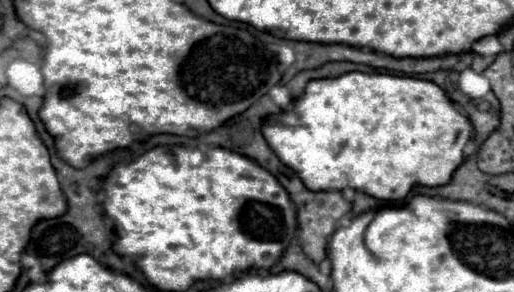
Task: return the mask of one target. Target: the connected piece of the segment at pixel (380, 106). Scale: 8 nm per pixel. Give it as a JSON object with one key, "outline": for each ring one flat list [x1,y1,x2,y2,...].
{"outline":[[349,72,343,74,339,78,331,78,331,80,311,80,305,88,305,94,301,98,295,100,295,108,291,112,281,112,277,116,269,116,263,122,263,136,269,142,269,146,273,148,273,152,279,156,279,160,293,168,301,180,305,182,305,186,309,190,343,190,343,188,355,188,361,190,373,198,379,200,403,200,413,186,445,186,451,182,453,174,457,172,457,168,465,162,465,144,471,140,473,136,473,124,469,122,469,118,465,114,461,114,459,110,455,110,453,102,447,100,445,92,429,82,429,80,419,80,419,78,409,78,409,76,389,76,389,74,363,74,363,72]]}

